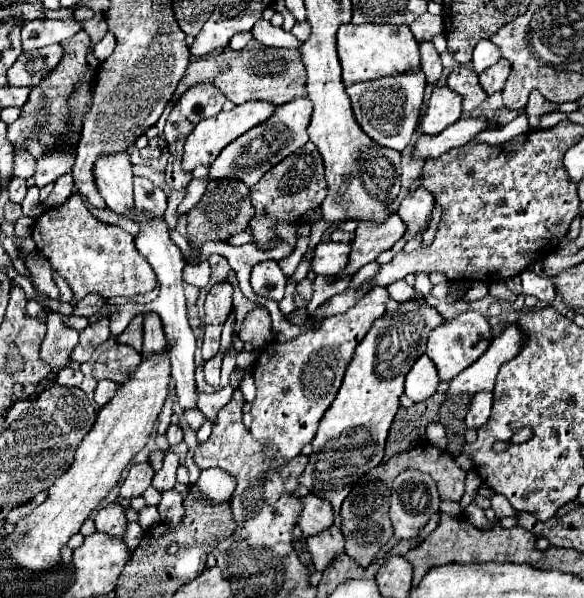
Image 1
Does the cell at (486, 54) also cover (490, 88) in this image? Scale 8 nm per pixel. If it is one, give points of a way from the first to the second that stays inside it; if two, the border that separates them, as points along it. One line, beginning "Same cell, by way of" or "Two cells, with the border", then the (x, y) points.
Two cells, with the border (478, 75), (480, 75), (482, 71), (486, 71), (488, 67), (492, 67), (492, 65), (498, 63), (498, 61), (500, 61), (500, 59), (503, 58)

